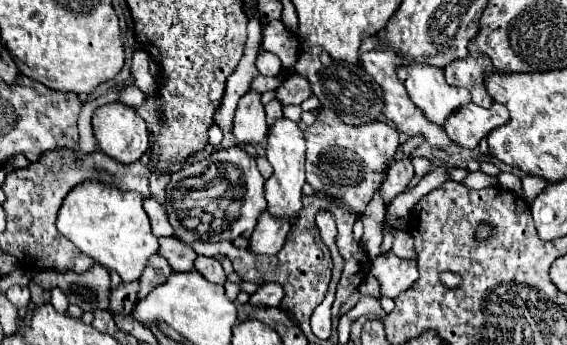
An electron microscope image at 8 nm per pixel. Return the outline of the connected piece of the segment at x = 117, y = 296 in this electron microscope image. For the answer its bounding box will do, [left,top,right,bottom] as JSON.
[110,283,138,315]

